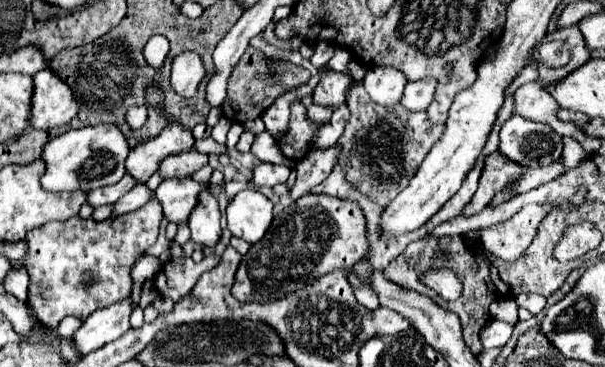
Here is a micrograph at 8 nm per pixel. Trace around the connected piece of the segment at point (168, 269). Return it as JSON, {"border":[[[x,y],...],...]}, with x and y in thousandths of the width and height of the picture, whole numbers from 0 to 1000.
{"border":[[[345,695],[332,717],[322,717],[316,700],[296,700],[279,706],[269,717],[266,738],[256,749],[256,782],[266,804],[283,809],[289,826],[296,826],[302,809],[312,804],[316,782],[326,771],[326,760],[339,744],[359,728],[365,700]]]}

